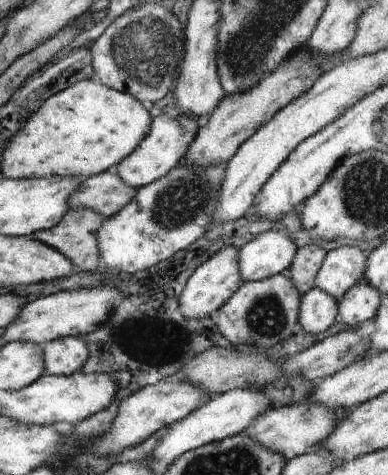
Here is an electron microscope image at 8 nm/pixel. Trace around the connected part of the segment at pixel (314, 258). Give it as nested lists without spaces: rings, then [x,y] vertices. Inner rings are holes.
[[[316,243],[297,249],[286,274],[293,280],[293,286],[299,290],[299,294],[305,294],[315,287],[315,279],[325,256],[327,250]]]

